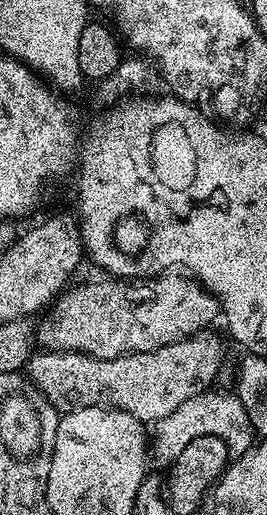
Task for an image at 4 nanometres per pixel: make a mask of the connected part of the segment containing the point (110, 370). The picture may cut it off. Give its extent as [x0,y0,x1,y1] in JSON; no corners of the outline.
[25,334,223,422]

